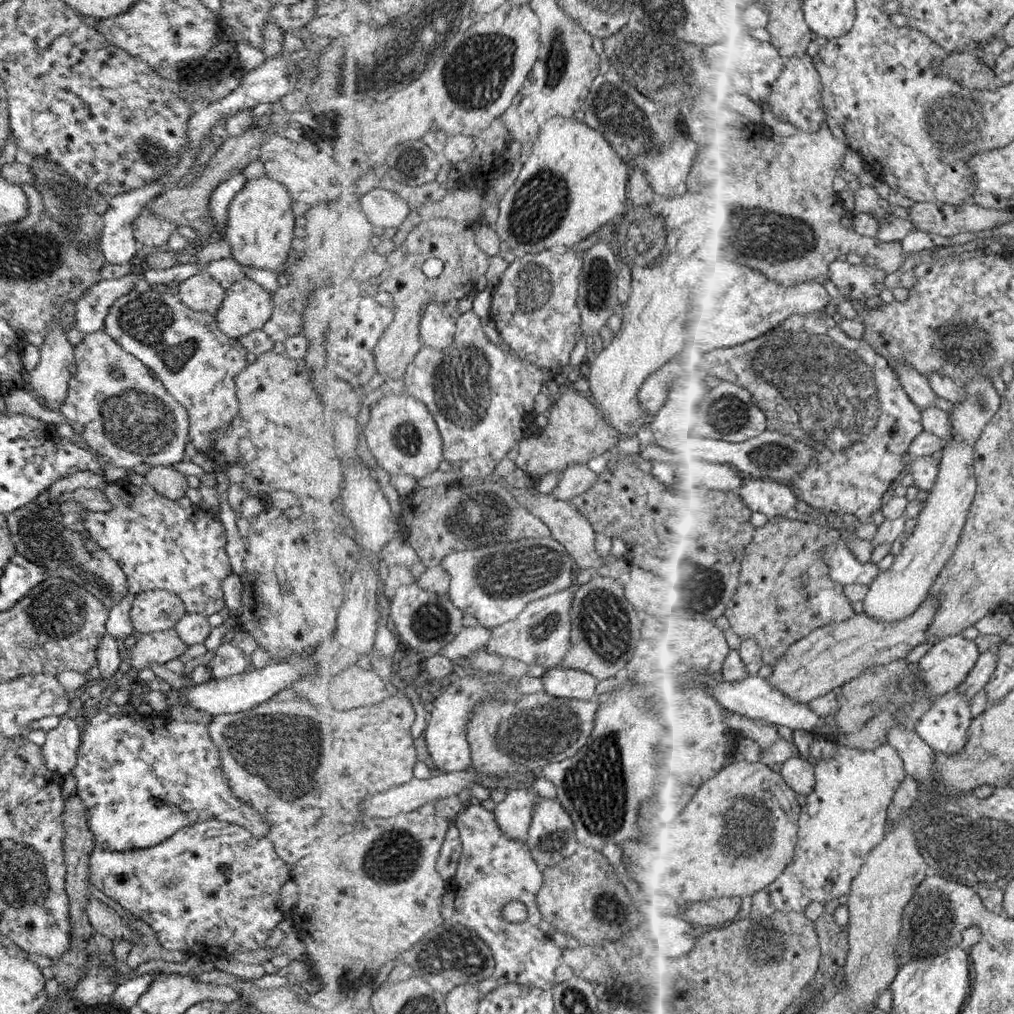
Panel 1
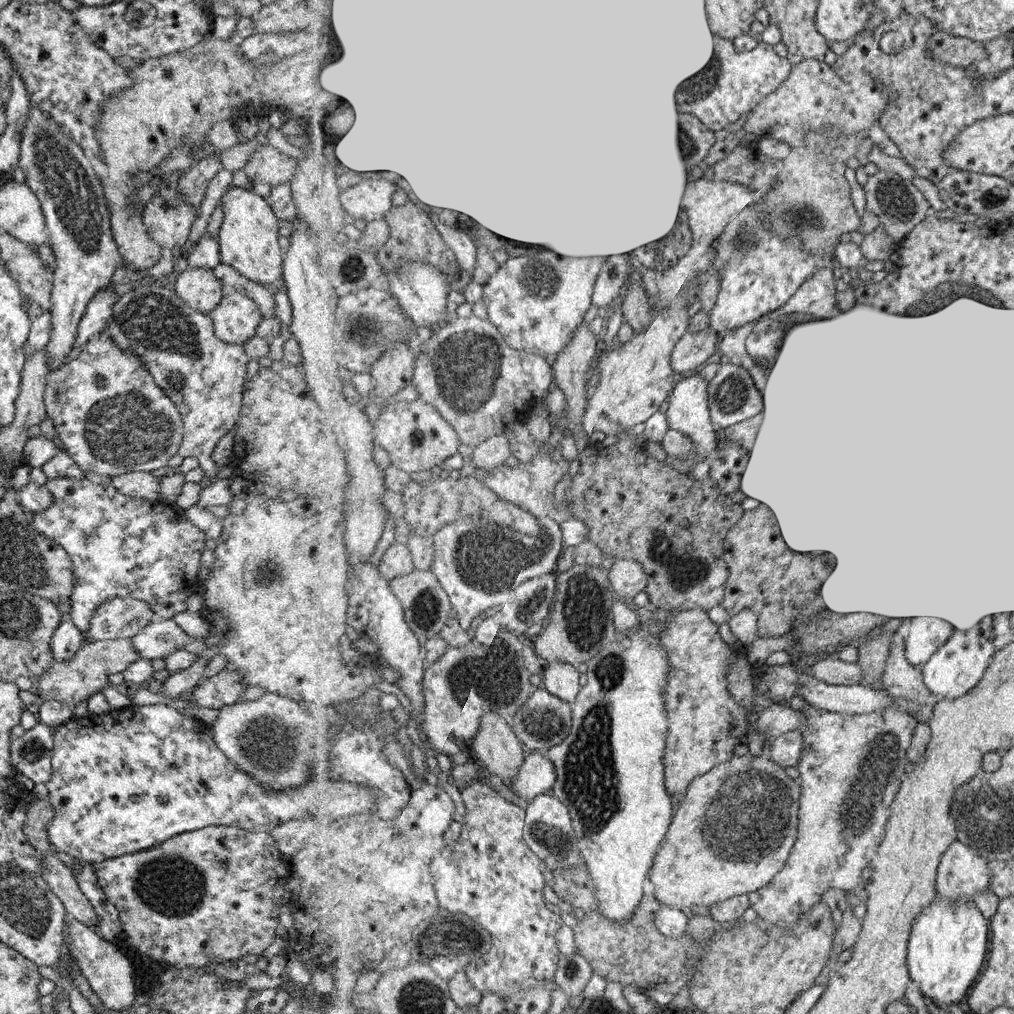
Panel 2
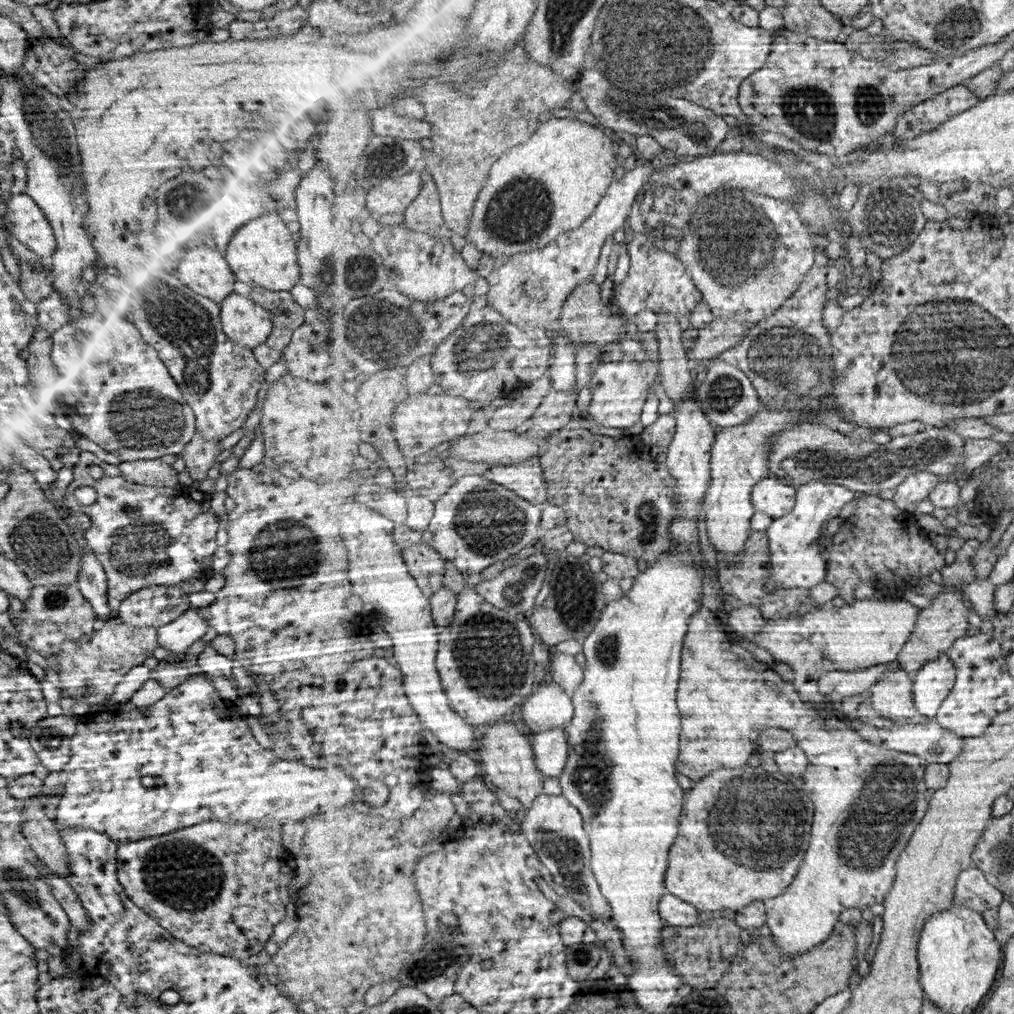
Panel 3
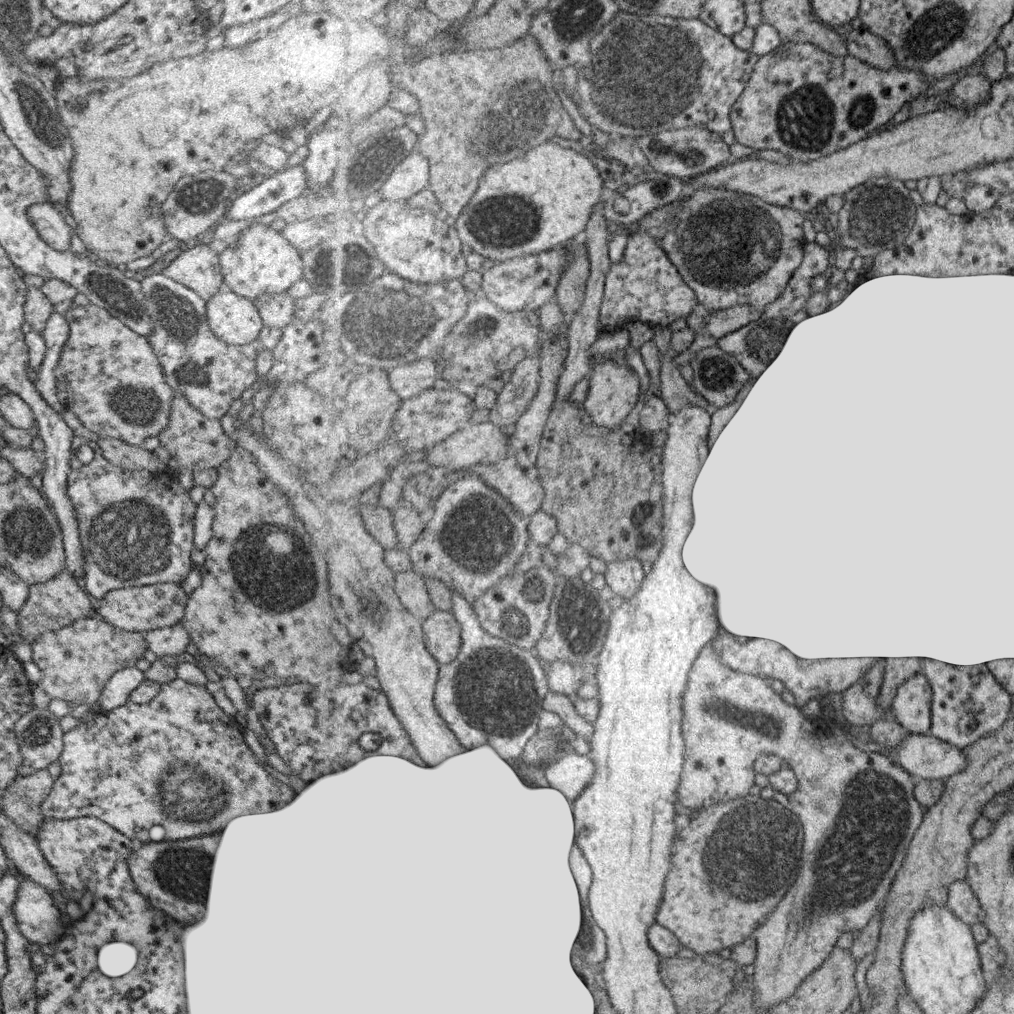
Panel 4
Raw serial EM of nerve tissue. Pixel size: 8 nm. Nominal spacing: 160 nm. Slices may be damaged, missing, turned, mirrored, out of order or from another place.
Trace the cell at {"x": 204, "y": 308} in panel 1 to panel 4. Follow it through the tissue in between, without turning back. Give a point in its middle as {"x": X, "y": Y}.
{"x": 198, "y": 268}

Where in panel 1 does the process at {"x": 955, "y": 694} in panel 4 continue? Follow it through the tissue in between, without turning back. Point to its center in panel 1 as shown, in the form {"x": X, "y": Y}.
{"x": 945, "y": 729}

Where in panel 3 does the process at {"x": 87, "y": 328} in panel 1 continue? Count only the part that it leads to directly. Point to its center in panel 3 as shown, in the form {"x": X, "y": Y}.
{"x": 64, "y": 344}

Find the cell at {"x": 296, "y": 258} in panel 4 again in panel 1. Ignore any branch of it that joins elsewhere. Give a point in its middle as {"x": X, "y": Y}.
{"x": 259, "y": 228}

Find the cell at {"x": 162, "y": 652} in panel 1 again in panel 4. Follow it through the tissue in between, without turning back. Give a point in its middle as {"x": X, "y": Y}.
{"x": 74, "y": 663}

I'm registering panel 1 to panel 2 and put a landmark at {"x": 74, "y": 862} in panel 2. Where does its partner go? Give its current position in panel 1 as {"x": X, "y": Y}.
{"x": 82, "y": 851}

